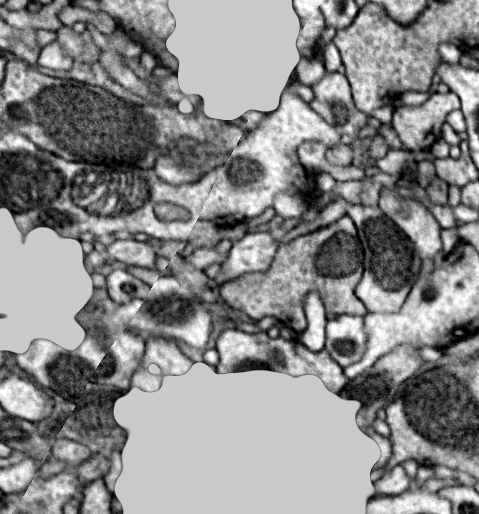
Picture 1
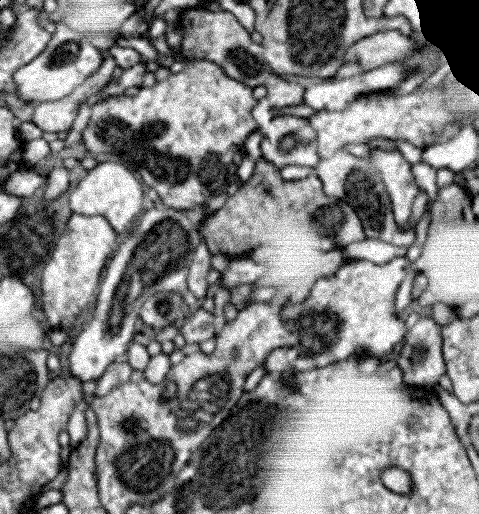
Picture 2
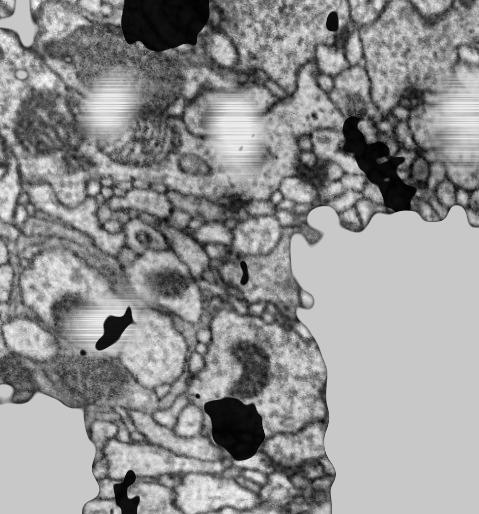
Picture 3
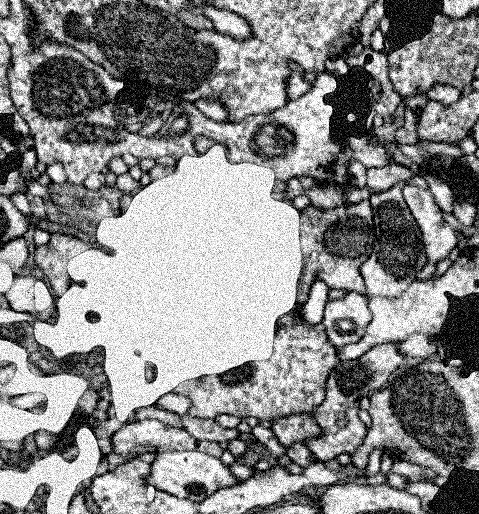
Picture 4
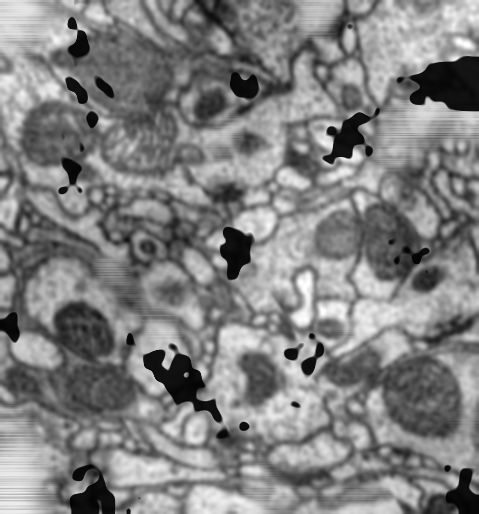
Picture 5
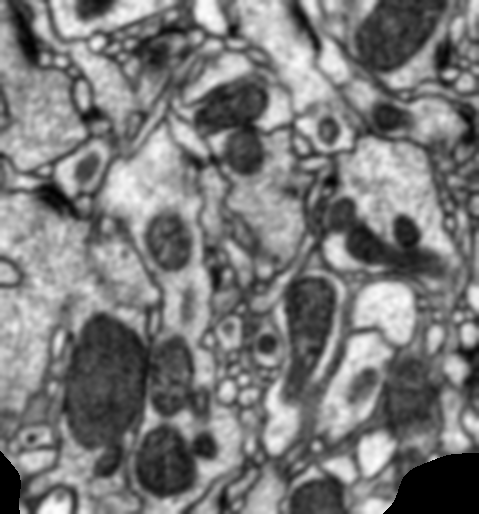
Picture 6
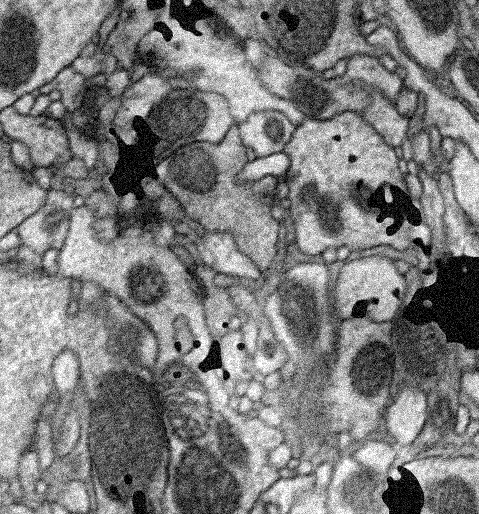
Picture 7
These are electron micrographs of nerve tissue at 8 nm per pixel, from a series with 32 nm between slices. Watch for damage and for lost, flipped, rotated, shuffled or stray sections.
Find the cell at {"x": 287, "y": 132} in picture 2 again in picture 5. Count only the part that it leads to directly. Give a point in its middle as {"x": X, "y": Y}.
{"x": 331, "y": 317}

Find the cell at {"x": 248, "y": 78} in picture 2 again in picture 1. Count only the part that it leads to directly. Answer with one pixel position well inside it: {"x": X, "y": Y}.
{"x": 365, "y": 395}

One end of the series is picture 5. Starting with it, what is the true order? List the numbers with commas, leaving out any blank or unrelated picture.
5, 3, 1, 7, 4, 6, 2

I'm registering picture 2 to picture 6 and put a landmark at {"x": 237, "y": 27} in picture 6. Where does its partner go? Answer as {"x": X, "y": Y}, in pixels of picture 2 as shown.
{"x": 424, "y": 143}

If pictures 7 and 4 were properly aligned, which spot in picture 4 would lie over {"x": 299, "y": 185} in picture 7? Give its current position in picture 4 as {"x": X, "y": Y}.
{"x": 282, "y": 321}

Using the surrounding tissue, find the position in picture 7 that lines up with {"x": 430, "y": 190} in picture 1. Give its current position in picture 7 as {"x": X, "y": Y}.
{"x": 98, "y": 105}

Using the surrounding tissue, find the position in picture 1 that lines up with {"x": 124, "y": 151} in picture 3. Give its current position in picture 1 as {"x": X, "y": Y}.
{"x": 100, "y": 204}

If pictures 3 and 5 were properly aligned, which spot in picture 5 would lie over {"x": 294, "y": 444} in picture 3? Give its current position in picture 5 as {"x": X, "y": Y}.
{"x": 299, "y": 454}

